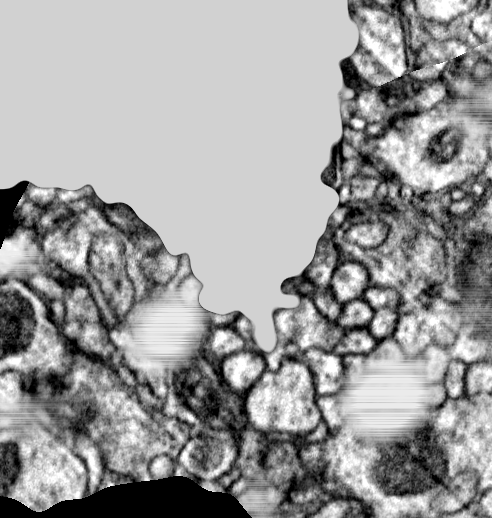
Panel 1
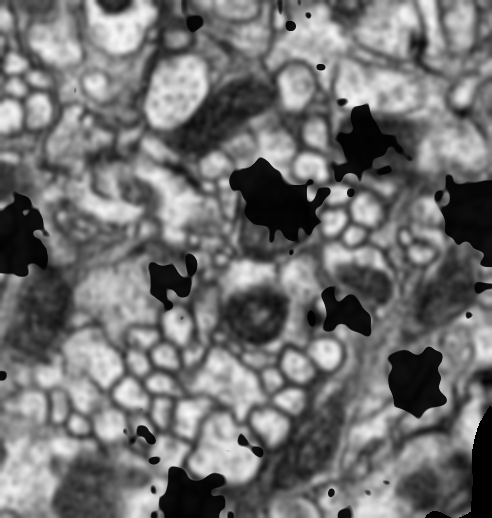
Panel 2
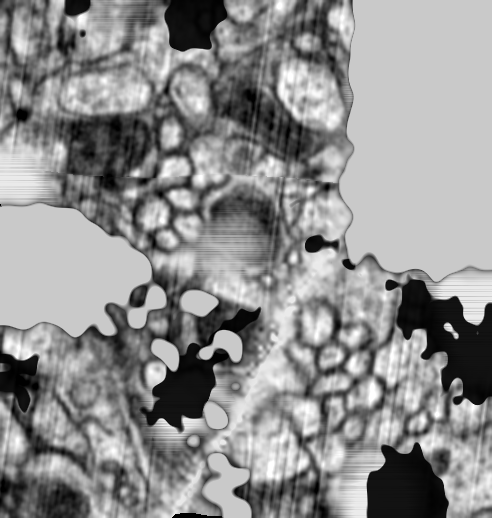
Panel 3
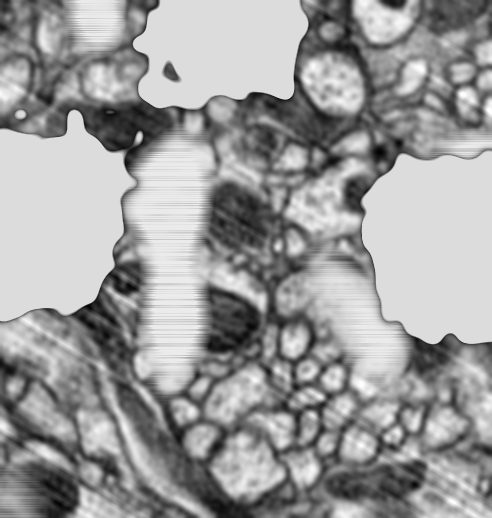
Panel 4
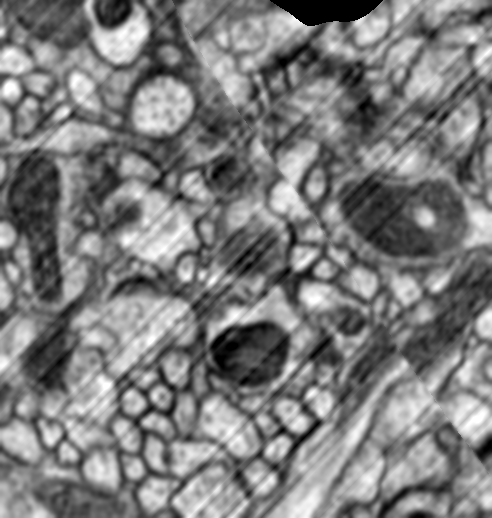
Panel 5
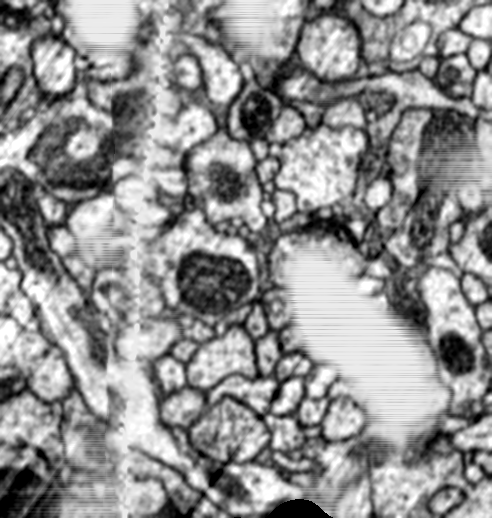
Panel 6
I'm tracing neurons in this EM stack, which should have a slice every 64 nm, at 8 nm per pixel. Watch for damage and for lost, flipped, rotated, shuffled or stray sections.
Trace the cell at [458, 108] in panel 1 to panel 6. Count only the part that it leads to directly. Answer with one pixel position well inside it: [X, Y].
[320, 167]

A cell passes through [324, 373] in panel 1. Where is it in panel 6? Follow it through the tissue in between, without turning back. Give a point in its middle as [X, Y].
[258, 394]

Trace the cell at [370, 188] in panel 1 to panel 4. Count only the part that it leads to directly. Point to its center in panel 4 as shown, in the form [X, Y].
[296, 246]

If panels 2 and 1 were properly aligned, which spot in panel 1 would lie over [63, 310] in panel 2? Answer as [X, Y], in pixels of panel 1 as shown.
[463, 284]

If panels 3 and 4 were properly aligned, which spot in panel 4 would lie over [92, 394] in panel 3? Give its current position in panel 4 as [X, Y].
[80, 382]

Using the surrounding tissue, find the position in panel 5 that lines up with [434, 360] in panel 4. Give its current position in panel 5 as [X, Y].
[34, 372]

